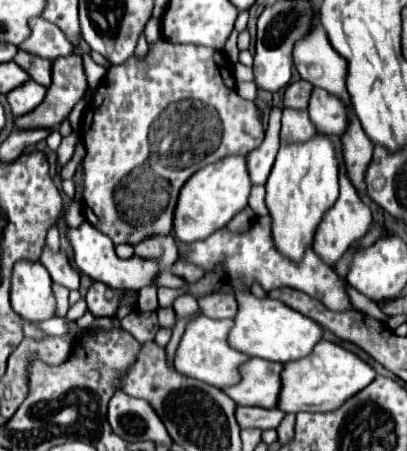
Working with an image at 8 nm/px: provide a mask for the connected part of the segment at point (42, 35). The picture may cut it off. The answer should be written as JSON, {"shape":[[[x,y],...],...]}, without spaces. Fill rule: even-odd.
{"shape":[[[31,19],[29,21],[31,25],[31,37],[19,45],[19,49],[23,51],[31,51],[39,57],[45,57],[45,59],[51,59],[55,61],[57,57],[65,57],[65,55],[71,55],[75,51],[75,45],[69,43],[69,39],[65,39],[65,33],[45,21],[45,19]]]}

